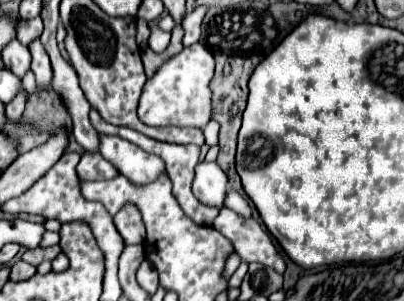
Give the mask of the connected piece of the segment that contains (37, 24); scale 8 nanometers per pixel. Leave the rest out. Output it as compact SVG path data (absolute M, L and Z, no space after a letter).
M35 17L35 19L29 19L29 21L19 21L19 25L17 25L17 39L23 45L29 45L31 41L39 39L41 33L43 33L41 17Z

